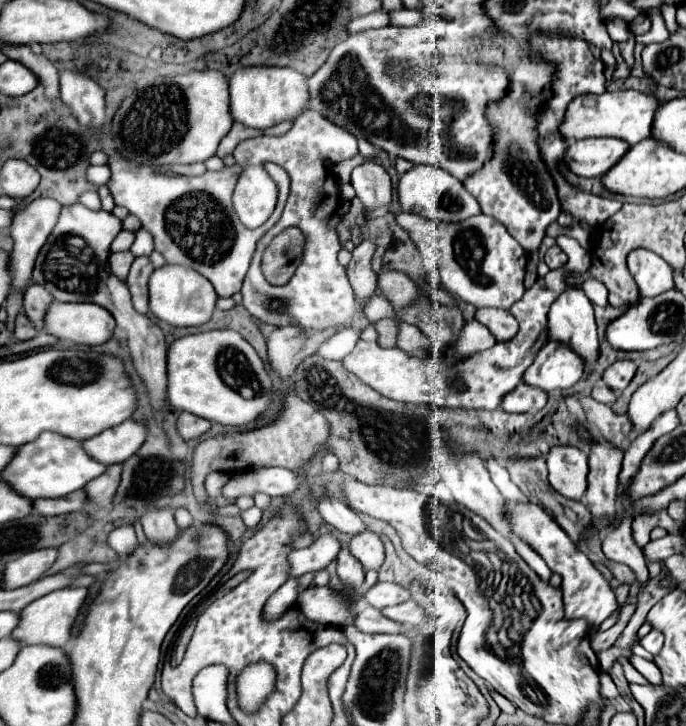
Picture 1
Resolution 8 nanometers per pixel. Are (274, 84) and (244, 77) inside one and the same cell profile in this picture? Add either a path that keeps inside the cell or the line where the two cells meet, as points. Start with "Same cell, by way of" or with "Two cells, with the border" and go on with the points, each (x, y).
Same cell, by way of (259, 83)

